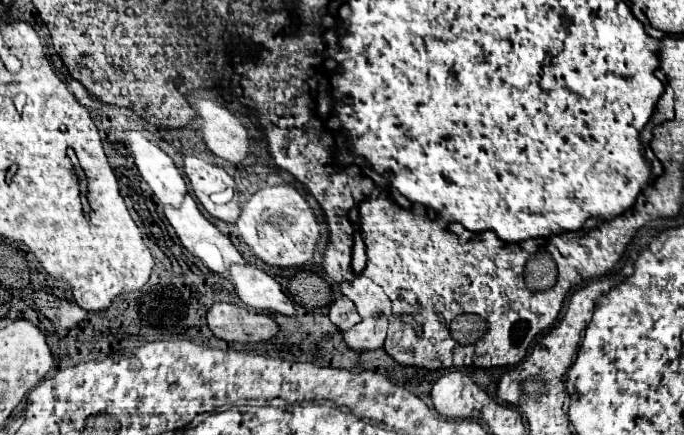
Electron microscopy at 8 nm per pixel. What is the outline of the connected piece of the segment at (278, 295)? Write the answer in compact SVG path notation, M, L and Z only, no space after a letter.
M233 267L229 279L233 281L239 299L255 311L271 311L287 317L297 313L293 301L283 293L281 285L257 267Z

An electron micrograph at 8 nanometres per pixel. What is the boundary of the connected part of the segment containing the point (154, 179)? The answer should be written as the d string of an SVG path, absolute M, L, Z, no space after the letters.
M125 131L125 145L131 149L137 169L155 193L155 197L163 205L179 207L189 191L173 159L163 153L155 143L145 139L139 131Z

